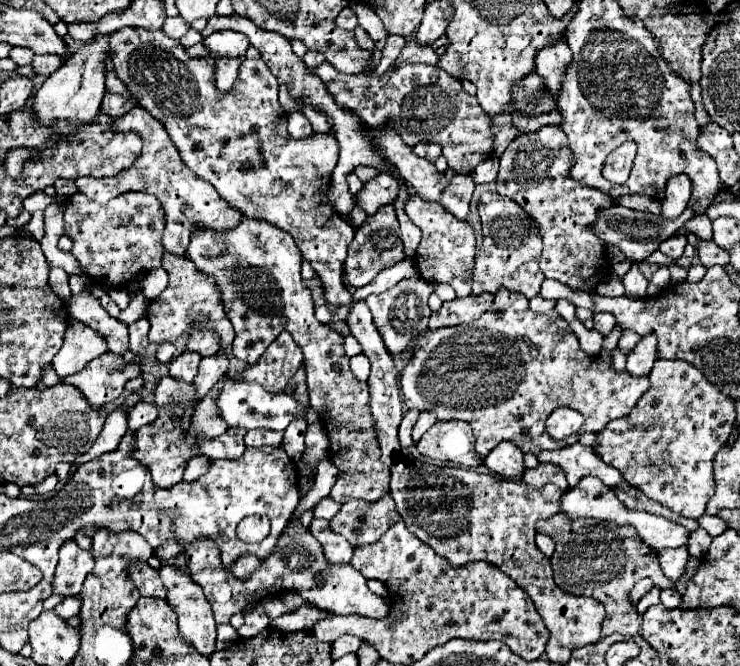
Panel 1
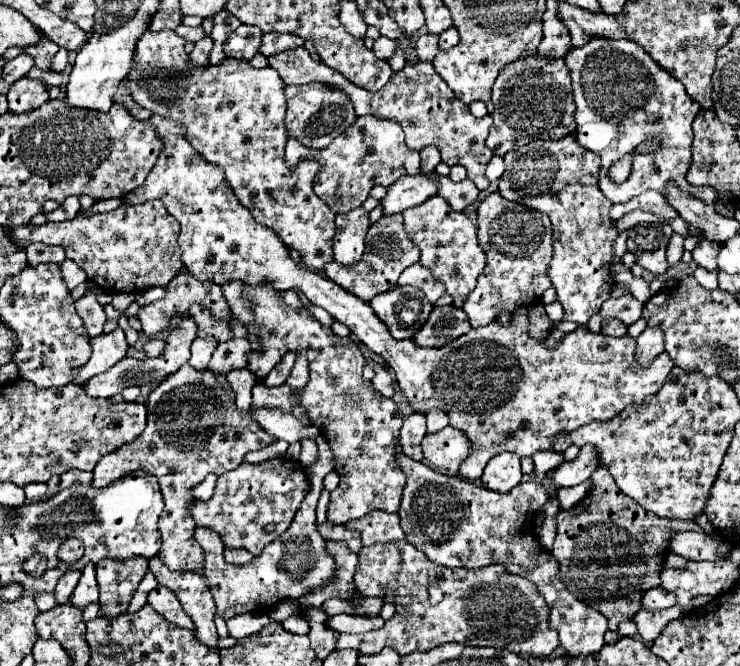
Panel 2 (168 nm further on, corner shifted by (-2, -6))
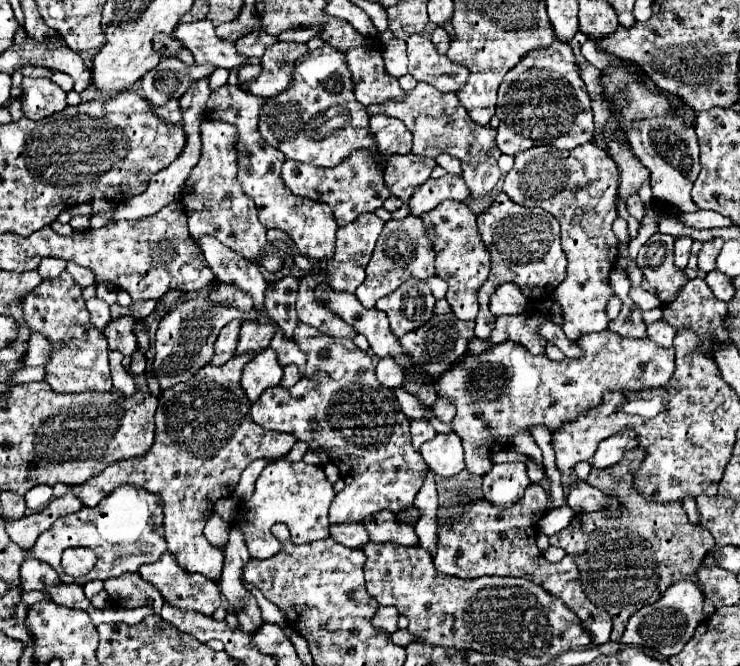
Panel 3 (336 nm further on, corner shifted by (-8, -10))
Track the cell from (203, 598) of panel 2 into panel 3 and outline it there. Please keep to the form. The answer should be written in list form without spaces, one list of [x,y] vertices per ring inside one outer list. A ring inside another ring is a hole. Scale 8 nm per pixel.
[[[165,552],[153,564],[143,564],[143,568],[139,568],[139,576],[143,576],[143,580],[151,582],[161,592],[163,600],[175,608],[199,610],[205,616],[211,616],[221,606],[221,592],[219,592],[217,584],[213,580],[207,580],[205,576],[183,572],[183,568],[179,568],[179,564],[175,564],[175,558],[169,552]]]

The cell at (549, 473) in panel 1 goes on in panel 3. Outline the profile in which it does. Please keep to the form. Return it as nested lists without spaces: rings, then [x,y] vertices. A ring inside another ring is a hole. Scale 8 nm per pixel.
[[[623,430],[599,444],[599,448],[591,460],[591,466],[593,468],[607,468],[611,464],[617,464],[627,450],[637,448],[637,446],[639,446],[639,440],[637,440],[635,432]]]

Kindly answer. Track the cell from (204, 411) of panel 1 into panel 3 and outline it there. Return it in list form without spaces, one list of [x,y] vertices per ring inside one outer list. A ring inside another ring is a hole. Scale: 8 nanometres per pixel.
[[[267,348],[259,356],[255,356],[243,370],[241,386],[251,402],[255,402],[263,390],[279,386],[283,376],[283,366],[277,360],[277,354]]]

